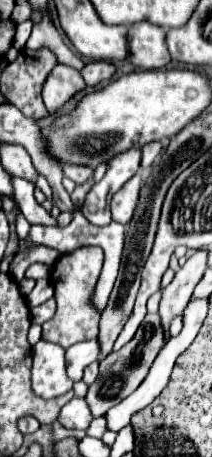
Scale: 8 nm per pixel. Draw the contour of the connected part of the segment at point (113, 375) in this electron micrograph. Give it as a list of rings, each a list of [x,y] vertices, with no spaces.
[[[146,314],[136,336],[124,348],[120,348],[118,352],[110,352],[100,362],[100,376],[88,388],[88,394],[86,394],[86,402],[88,402],[94,418],[104,416],[112,406],[122,402],[128,394],[132,394],[142,384],[142,380],[146,378],[154,358],[160,352],[160,348],[162,348],[162,326],[158,324],[158,314]]]

